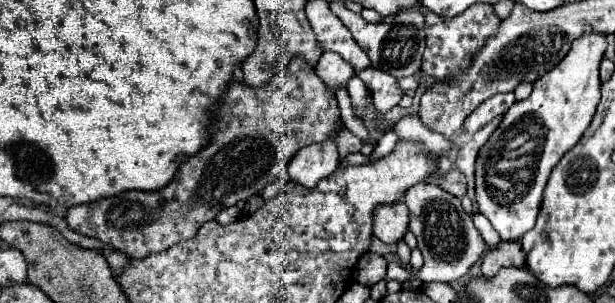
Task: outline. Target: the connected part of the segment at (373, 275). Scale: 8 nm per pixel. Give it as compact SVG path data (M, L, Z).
M366 252L358 266L356 266L356 280L360 284L370 284L374 286L376 282L380 282L386 276L386 260L374 252Z

